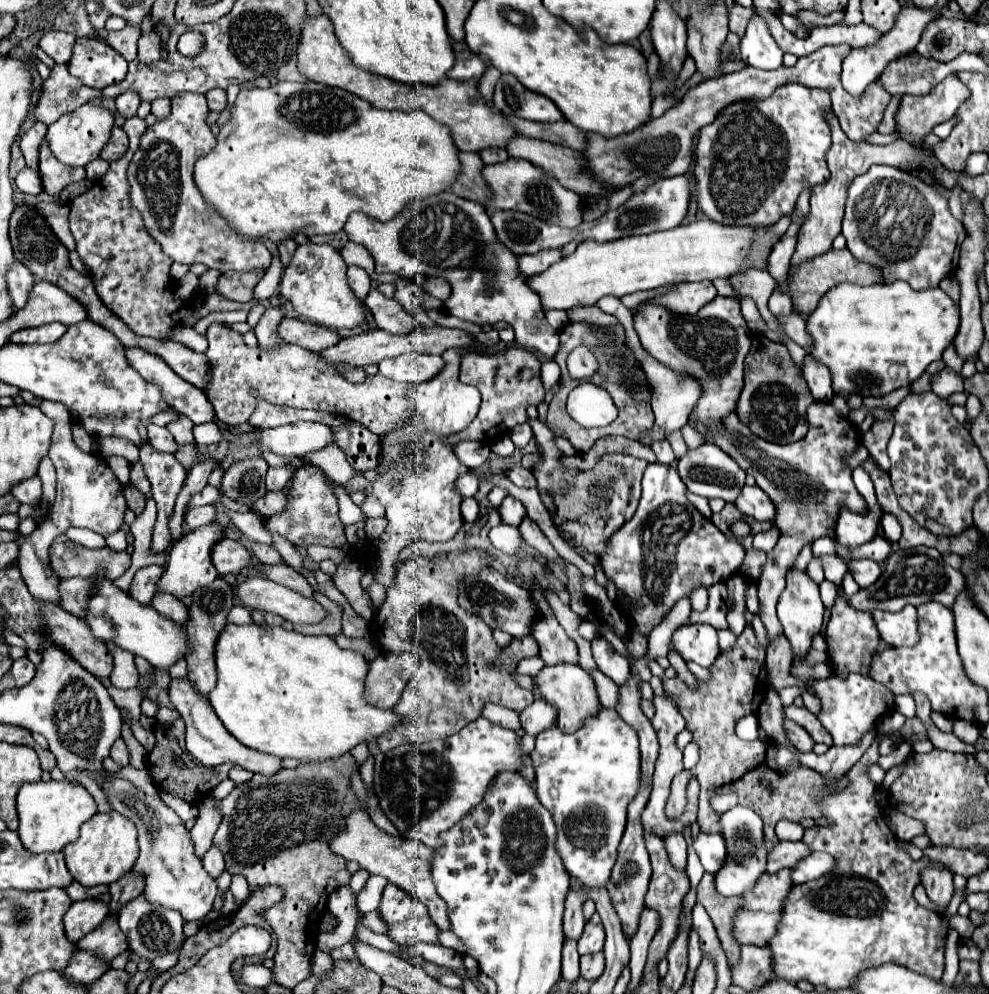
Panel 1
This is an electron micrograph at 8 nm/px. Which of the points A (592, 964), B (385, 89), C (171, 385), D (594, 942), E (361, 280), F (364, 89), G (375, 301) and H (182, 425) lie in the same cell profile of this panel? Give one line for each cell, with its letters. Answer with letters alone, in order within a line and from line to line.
A
B F
C
D
E
G
H

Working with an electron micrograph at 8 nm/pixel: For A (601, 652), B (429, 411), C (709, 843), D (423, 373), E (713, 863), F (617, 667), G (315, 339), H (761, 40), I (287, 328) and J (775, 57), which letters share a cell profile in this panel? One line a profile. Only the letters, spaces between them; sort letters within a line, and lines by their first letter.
A F
B
C E
D
G I
H J

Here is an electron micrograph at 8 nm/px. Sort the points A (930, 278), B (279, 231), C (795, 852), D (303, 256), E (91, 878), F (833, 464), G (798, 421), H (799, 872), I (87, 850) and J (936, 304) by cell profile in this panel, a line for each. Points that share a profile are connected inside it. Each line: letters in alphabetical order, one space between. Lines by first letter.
A
B
C
D
E I
F
G
H
J

